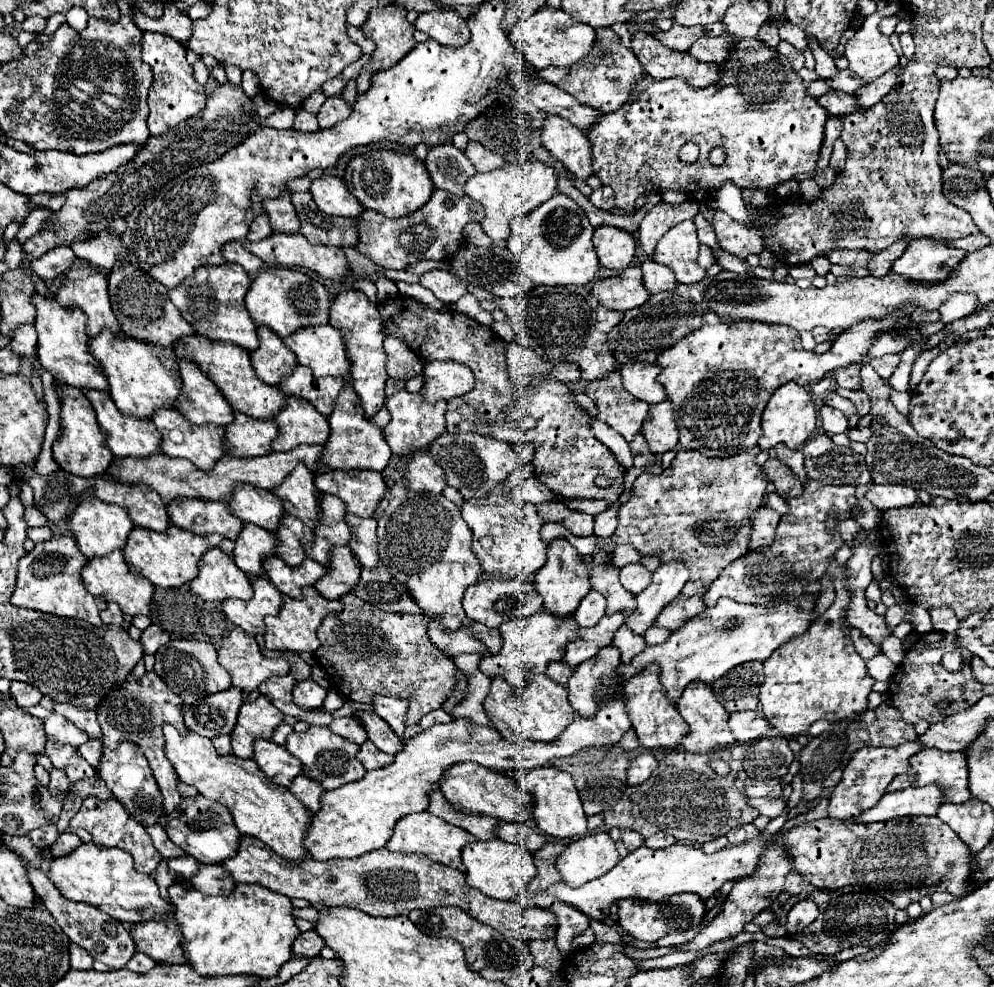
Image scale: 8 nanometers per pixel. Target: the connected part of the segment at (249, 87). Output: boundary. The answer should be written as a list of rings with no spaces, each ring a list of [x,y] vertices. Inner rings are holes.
[[[250,69],[248,71],[244,71],[244,75],[242,75],[242,89],[244,89],[244,93],[248,93],[248,97],[254,97],[254,95],[258,95],[260,93],[260,87],[258,87],[258,77],[256,77],[256,73],[252,73]]]

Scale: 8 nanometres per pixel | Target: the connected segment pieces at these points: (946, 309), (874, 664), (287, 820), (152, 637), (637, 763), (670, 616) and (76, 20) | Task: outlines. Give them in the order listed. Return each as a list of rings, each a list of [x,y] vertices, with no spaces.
[[[956,295],[956,297],[950,297],[942,307],[940,307],[940,313],[942,313],[942,321],[948,325],[956,319],[962,319],[964,315],[970,315],[976,311],[976,301],[972,301],[972,297],[968,295]]]
[[[880,653],[880,657],[872,657],[872,661],[868,661],[866,665],[868,665],[868,673],[876,681],[888,681],[896,671],[896,667],[890,663],[890,659],[884,653]]]
[[[164,725],[166,737],[166,757],[174,765],[180,781],[190,783],[200,795],[214,799],[230,809],[234,823],[242,835],[256,837],[264,841],[274,853],[290,861],[304,861],[306,851],[302,847],[304,831],[308,829],[310,813],[300,805],[300,801],[286,789],[264,777],[254,759],[240,759],[230,755],[230,761],[220,757],[210,739],[204,739],[192,731],[182,737],[174,727]]]
[[[150,625],[150,627],[144,629],[140,641],[144,645],[144,653],[154,655],[160,645],[166,645],[170,641],[170,635],[160,625]]]
[[[654,753],[638,755],[628,767],[628,785],[644,783],[650,777],[650,773],[656,769],[656,765],[658,765],[658,761],[656,761]]]
[[[694,595],[694,597],[678,597],[676,601],[668,603],[660,611],[654,625],[674,631],[674,629],[680,629],[680,625],[684,625],[692,617],[696,617],[702,609],[706,609],[706,605],[702,603],[702,599],[698,595]]]
[[[72,7],[68,13],[66,13],[66,23],[76,29],[76,31],[82,31],[88,27],[88,13],[80,7]]]

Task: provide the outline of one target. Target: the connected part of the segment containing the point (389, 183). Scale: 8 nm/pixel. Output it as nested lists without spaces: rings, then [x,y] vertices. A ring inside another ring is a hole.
[[[368,151],[366,155],[358,155],[350,161],[352,177],[350,191],[362,203],[364,209],[372,209],[382,213],[384,217],[396,219],[406,217],[418,211],[432,197],[432,181],[424,169],[424,163],[412,157],[410,153],[398,151]]]

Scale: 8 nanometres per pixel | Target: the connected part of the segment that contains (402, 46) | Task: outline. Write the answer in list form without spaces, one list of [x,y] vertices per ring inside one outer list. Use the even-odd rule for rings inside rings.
[[[390,3],[382,9],[372,9],[372,13],[368,15],[368,21],[364,23],[362,31],[366,33],[366,37],[370,37],[374,43],[376,43],[376,51],[372,53],[372,59],[370,63],[362,69],[360,77],[358,77],[358,93],[364,93],[368,89],[368,83],[370,83],[370,75],[380,71],[380,69],[388,69],[388,67],[394,67],[400,59],[404,59],[414,47],[416,47],[416,39],[414,39],[414,25],[408,23],[406,19],[406,9],[402,5],[396,5],[396,3]]]

